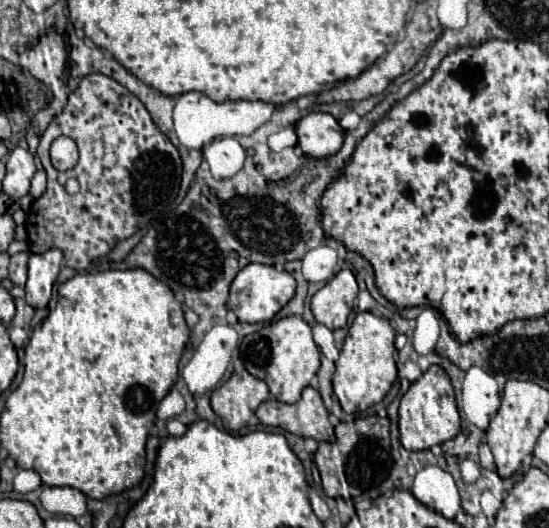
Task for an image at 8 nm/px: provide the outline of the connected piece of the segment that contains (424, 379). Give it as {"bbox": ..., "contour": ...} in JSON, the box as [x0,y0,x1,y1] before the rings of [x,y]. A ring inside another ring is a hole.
{"bbox":[399,366,461,450],"contour":[[[431,366],[417,382],[413,382],[399,404],[399,432],[405,450],[427,450],[435,444],[443,444],[457,436],[461,428],[459,410],[455,404],[455,392],[447,372],[441,366]]]}

